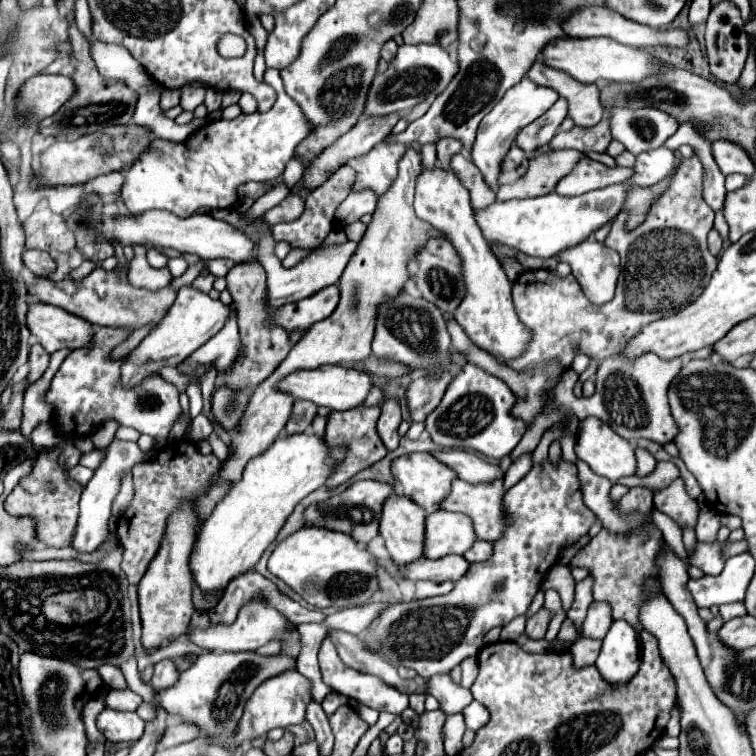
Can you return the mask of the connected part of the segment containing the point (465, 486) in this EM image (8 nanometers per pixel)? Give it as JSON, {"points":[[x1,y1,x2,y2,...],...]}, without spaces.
{"points":[[462,479,452,481,452,493,444,499,442,507,472,517,478,539,494,543,508,529,508,515,502,505,506,489,502,484,503,479,492,485,470,485]]}

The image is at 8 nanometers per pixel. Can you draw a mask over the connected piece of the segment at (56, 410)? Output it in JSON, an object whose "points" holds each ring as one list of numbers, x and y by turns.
{"points":[[96,325,90,347,76,349,64,359,50,383,50,389,44,393,44,401,50,405,54,415,54,425,62,435,72,435,72,439,76,439,86,431,86,437,90,437,98,429,98,425,116,421,122,427,132,427,154,437,156,443,162,441,162,447,168,443,168,433,180,415,180,391,158,373,144,377,130,389,122,385,122,365,128,355,122,359,112,359,112,351,120,343,124,343,130,333,132,329]]}

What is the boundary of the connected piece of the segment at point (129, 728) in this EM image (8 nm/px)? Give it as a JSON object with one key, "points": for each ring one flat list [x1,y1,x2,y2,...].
{"points":[[104,709,96,719,102,735,112,743,132,743,142,737,144,721,136,713]]}

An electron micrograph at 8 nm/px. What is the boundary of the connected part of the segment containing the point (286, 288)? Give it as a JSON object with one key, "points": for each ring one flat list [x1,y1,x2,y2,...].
{"points":[[252,219,246,223,246,227,254,227,258,237,260,237,260,263,262,267,266,269,266,307,268,309,278,309,280,305,286,305,286,303,294,303,294,301,300,301,304,297,308,297,310,293,316,293,328,285,334,285,342,271,344,271,344,265,348,263,348,257,352,257,354,249,356,249,356,243,354,241,346,241,344,245,336,245,336,247,322,247,314,253,310,253,304,261,300,261,296,267,292,269,284,269,280,259,274,257,274,247,276,247,276,241,272,237,272,227,264,221,264,219]]}

